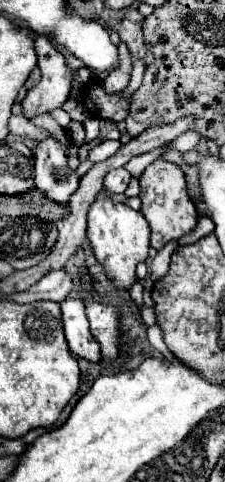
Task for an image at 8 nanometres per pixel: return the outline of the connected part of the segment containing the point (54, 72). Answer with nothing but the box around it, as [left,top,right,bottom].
[21,36,73,120]

